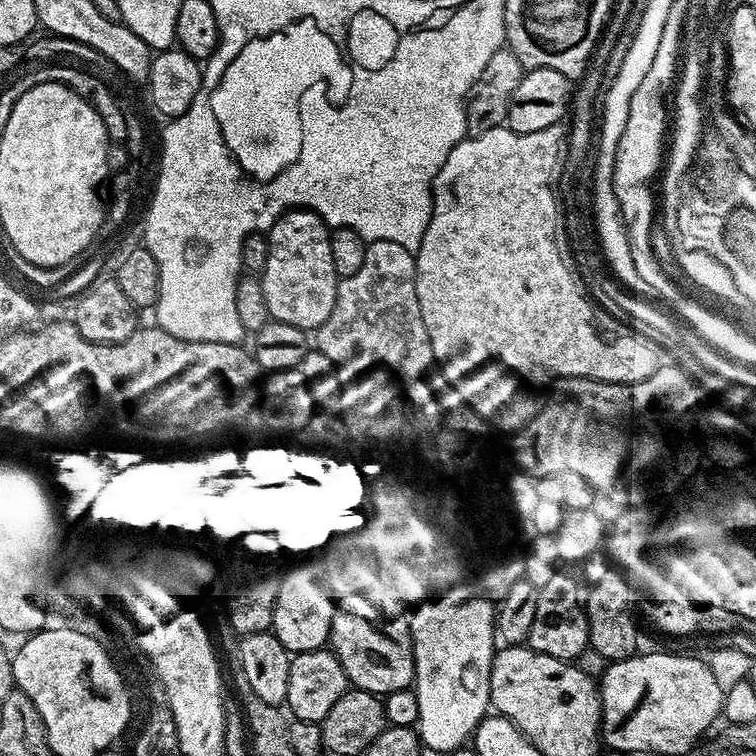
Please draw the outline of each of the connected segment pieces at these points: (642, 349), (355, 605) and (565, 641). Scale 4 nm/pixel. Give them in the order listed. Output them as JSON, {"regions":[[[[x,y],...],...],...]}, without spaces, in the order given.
{"regions":[[[[563,123],[546,126],[546,130],[534,130],[534,134],[518,134],[506,126],[501,126],[494,130],[486,130],[480,136],[469,135],[462,142],[458,142],[458,146],[450,150],[450,158],[442,162],[442,170],[438,170],[432,183],[432,217],[426,226],[426,234],[422,238],[419,250],[414,253],[418,306],[422,310],[426,334],[430,334],[430,346],[434,350],[440,375],[463,403],[477,412],[489,425],[497,424],[502,431],[508,432],[507,434],[519,432],[536,415],[537,405],[532,405],[532,395],[535,394],[536,388],[544,388],[548,383],[549,387],[557,380],[567,380],[574,376],[580,376],[584,380],[601,380],[607,384],[633,384],[650,378],[650,374],[654,374],[662,366],[661,347],[650,337],[636,331],[635,327],[629,326],[623,319],[615,320],[616,316],[611,311],[608,313],[595,308],[584,297],[584,292],[580,289],[581,281],[573,265],[565,256],[558,254],[558,246],[562,243],[562,209],[556,205],[558,192],[554,185],[557,183],[565,152],[566,128]]],[[[354,594],[345,596],[339,601],[337,610],[332,616],[331,651],[335,652],[336,657],[339,658],[348,676],[348,683],[353,688],[361,688],[377,694],[412,688],[416,678],[416,667],[414,666],[412,635],[408,629],[408,621],[403,615],[401,617],[384,616],[383,610],[371,600],[372,598],[368,594]]],[[[558,570],[546,586],[538,589],[538,606],[534,609],[534,622],[530,625],[530,634],[526,641],[527,647],[533,648],[538,654],[550,654],[550,658],[574,662],[578,654],[582,654],[590,646],[588,643],[588,594],[583,575],[576,576],[572,570]]]]}

